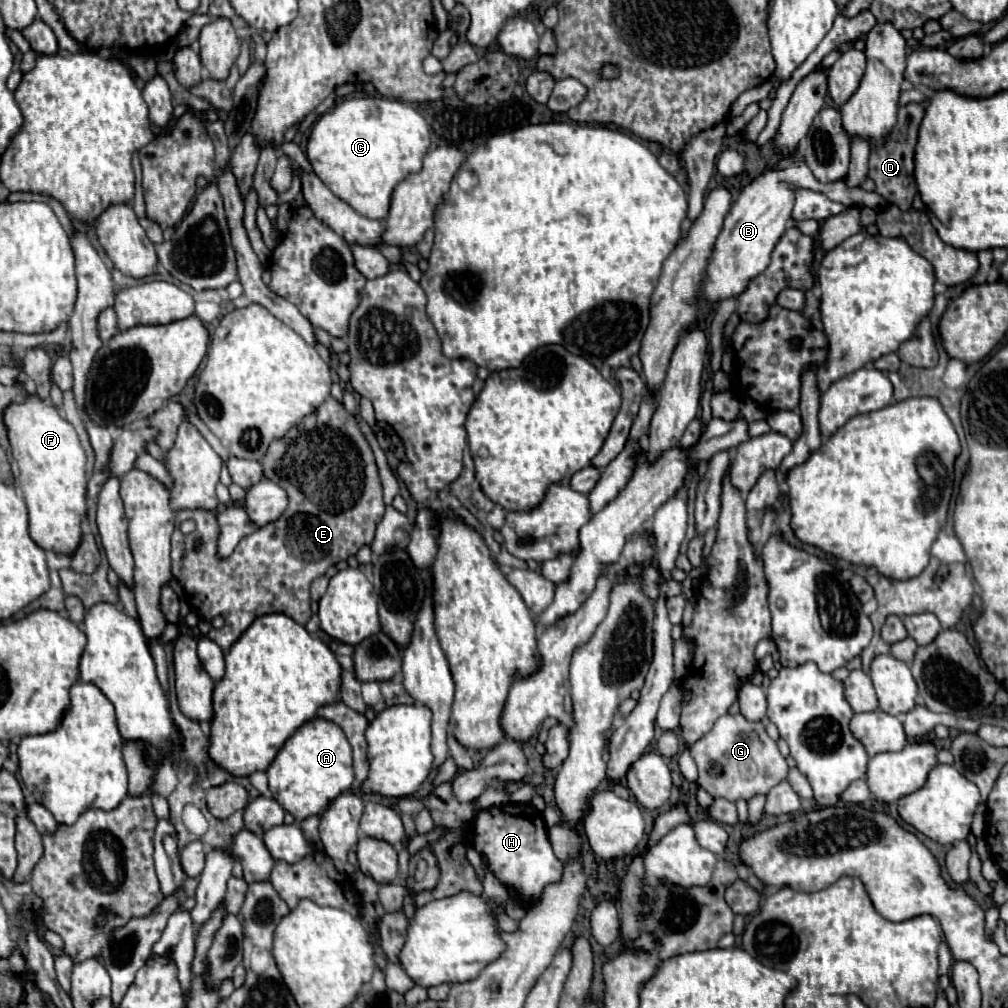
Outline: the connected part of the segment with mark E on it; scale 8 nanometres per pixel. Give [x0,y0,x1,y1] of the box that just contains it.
[172,397,384,651]

